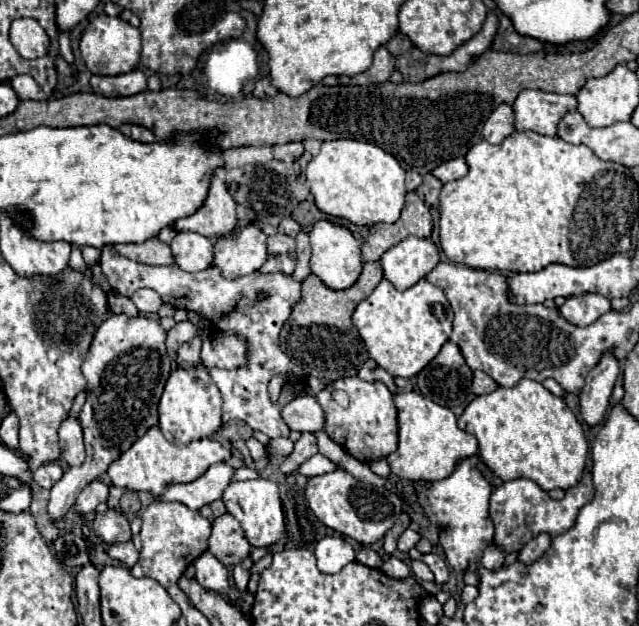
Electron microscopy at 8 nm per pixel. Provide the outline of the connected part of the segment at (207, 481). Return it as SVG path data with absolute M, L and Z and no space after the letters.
M213 464L201 478L189 484L173 484L161 500L171 500L171 502L183 502L191 510L199 510L205 504L211 504L223 496L223 490L229 486L233 480L235 468L229 464Z

